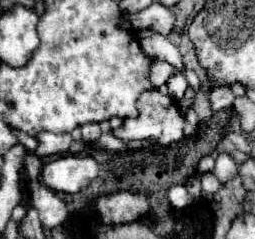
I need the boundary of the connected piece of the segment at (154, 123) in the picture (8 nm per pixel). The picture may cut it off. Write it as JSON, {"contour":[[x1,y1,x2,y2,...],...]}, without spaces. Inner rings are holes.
{"contour":[[159,90,143,92,141,100,137,100,137,110,139,114,135,118,125,118,111,134,125,142,155,138,163,146,183,138,185,118,179,114,177,102,171,96,165,96]]}

